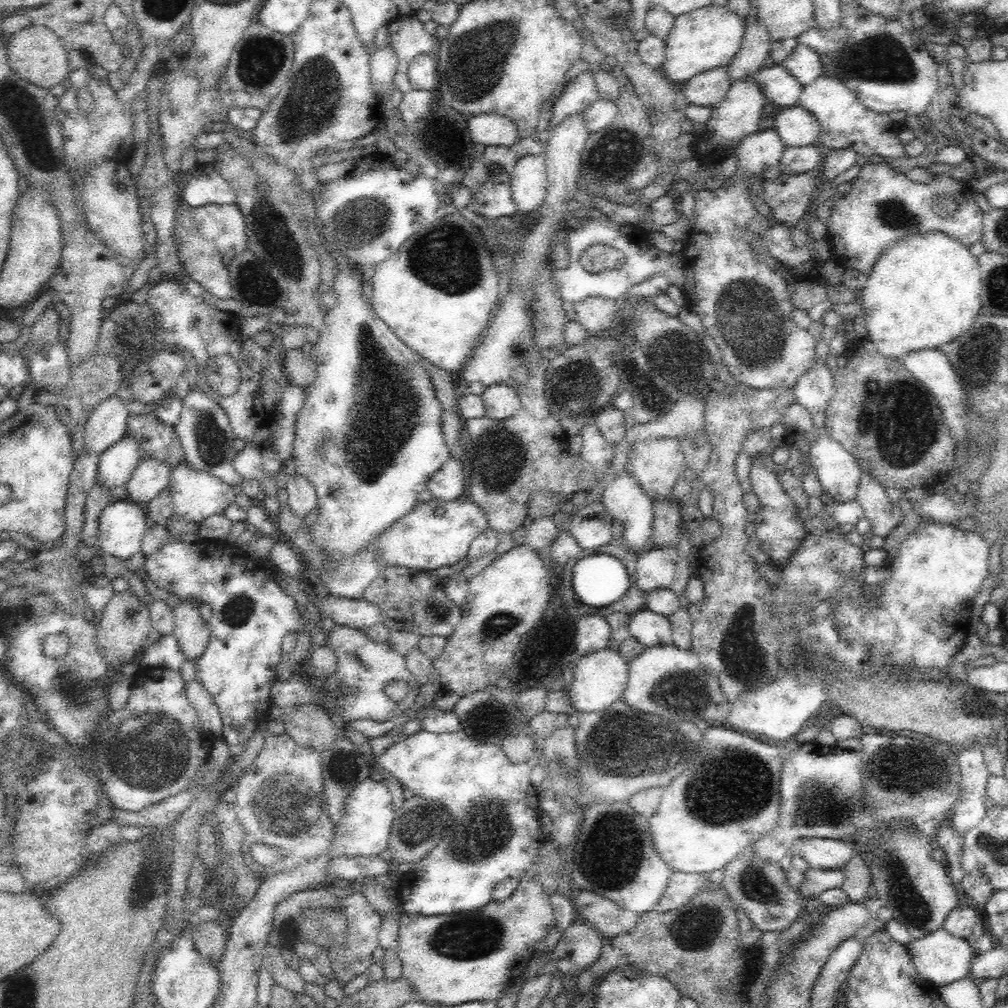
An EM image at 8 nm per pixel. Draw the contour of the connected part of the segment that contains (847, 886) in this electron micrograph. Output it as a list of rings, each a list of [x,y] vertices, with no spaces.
[[[856,852],[844,866],[843,871],[845,880],[841,888],[847,893],[849,902],[864,903],[871,886],[870,872],[866,868],[864,858],[858,858],[858,852]]]

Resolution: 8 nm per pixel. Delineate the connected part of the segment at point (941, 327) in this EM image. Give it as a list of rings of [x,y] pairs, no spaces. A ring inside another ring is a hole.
[[[941,232],[904,236],[904,240],[884,252],[861,288],[862,298],[859,302],[866,320],[866,338],[882,356],[896,360],[904,360],[912,352],[940,348],[968,332],[976,322],[982,308],[981,284],[977,258],[970,253],[969,247],[955,238]]]

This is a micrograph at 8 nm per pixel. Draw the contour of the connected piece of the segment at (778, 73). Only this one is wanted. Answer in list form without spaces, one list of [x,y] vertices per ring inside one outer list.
[[[768,63],[753,76],[767,102],[778,106],[794,106],[803,87],[781,64]]]

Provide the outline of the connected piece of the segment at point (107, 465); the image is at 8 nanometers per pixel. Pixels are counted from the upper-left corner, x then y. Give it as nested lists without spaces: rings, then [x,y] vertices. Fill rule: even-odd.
[[[124,436],[120,442],[99,454],[96,484],[110,492],[125,486],[141,460],[138,441]]]

